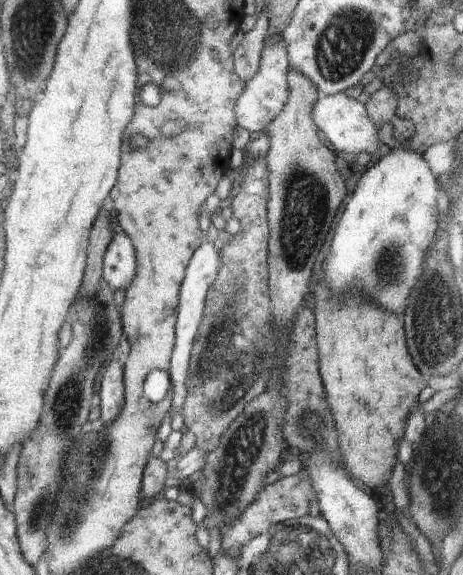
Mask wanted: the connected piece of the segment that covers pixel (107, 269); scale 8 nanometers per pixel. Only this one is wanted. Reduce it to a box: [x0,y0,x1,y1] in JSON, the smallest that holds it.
[102,234,136,291]

